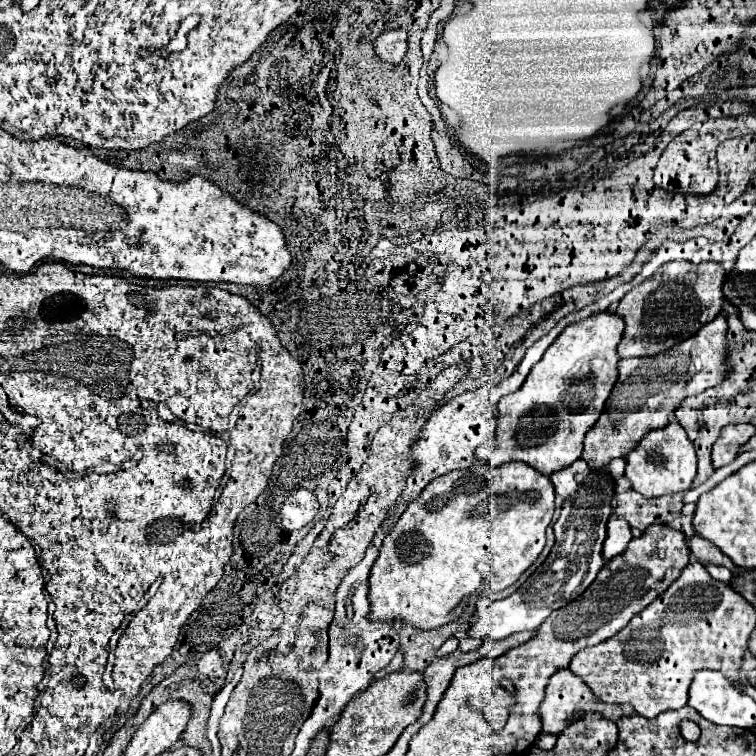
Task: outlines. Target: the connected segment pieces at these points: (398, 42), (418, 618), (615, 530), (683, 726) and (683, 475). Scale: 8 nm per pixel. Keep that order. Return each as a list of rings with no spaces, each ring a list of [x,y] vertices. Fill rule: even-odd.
[[[401,28],[387,30],[379,34],[375,40],[375,54],[389,64],[399,64],[405,52],[407,52],[407,32]]]
[[[507,462],[497,468],[473,464],[467,470],[453,470],[431,480],[419,498],[407,506],[379,548],[379,558],[375,560],[367,582],[367,618],[373,622],[401,620],[419,630],[433,630],[453,622],[453,618],[443,618],[461,612],[467,598],[485,594],[487,590],[501,592],[519,580],[541,554],[545,546],[545,530],[551,524],[553,512],[555,490],[551,480],[523,462]]]
[[[611,518],[607,522],[607,538],[603,542],[603,558],[611,560],[619,552],[625,552],[629,540],[631,540],[629,524],[621,518]]]
[[[683,720],[680,724],[681,735],[687,741],[696,741],[701,733],[701,730],[697,724],[693,721]]]
[[[671,418],[665,428],[651,430],[629,454],[627,454],[627,468],[625,476],[631,482],[633,490],[647,498],[657,498],[665,494],[675,494],[689,490],[695,470],[697,470],[697,458],[693,444],[689,442],[683,426],[677,422],[677,418]]]

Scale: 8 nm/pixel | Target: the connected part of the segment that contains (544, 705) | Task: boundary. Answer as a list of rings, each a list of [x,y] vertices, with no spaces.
[[[563,668],[563,670],[557,670],[551,678],[549,678],[549,684],[545,688],[545,698],[543,702],[539,704],[539,716],[541,716],[541,732],[547,732],[547,734],[561,734],[567,726],[571,726],[571,716],[575,716],[579,712],[579,716],[585,716],[585,714],[595,714],[599,712],[605,720],[611,720],[611,722],[617,722],[619,718],[623,716],[633,716],[635,710],[631,706],[613,706],[613,704],[605,704],[601,700],[597,700],[597,696],[591,692],[591,688],[583,682],[581,676],[573,674],[569,668]]]

